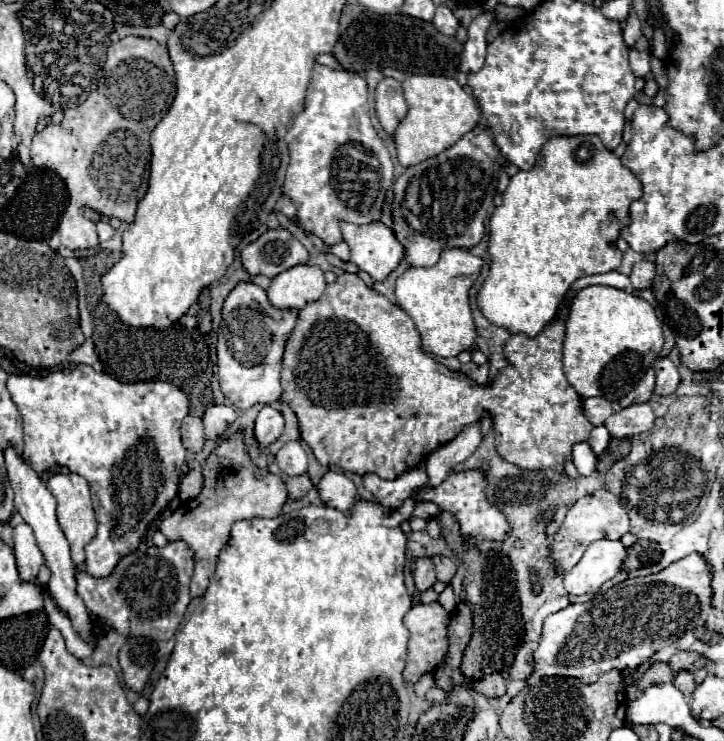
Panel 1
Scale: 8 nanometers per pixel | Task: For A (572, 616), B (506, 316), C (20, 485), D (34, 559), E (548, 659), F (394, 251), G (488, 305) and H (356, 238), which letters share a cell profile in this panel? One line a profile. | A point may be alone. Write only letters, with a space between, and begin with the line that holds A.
A E
B G
C
D
F H

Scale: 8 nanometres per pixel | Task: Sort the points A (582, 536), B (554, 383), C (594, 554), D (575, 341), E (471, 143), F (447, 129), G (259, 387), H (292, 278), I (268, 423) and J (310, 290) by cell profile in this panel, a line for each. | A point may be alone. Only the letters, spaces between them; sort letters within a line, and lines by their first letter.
A
B
C
D
E
F
G
H J
I

